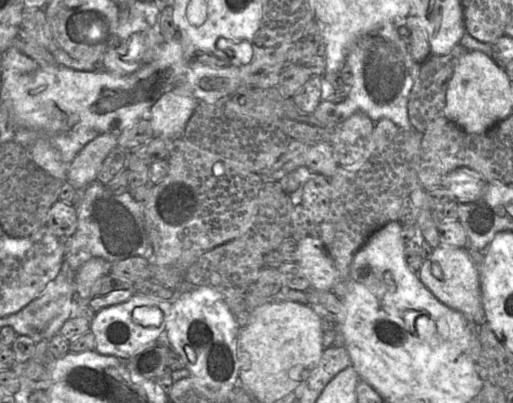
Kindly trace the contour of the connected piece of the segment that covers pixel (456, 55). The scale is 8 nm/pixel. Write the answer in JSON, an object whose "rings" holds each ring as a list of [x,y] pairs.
{"rings":[[[458,44],[449,53],[444,55],[430,55],[427,60],[421,63],[420,72],[410,91],[407,106],[408,117],[415,130],[423,133],[432,120],[443,115],[449,81],[459,59],[466,52],[467,49]]]}

